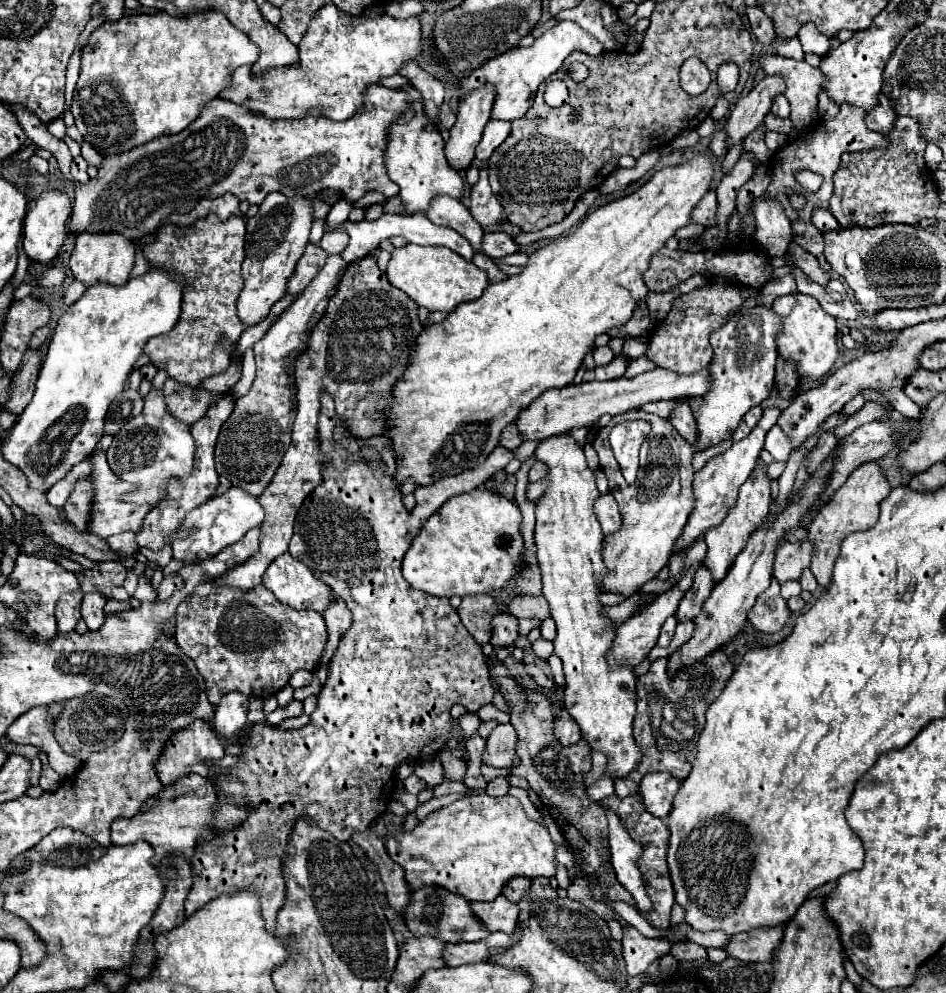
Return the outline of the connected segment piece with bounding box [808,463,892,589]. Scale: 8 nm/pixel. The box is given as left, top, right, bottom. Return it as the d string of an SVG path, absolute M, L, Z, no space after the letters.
M866 463L866 465L860 465L848 477L848 481L834 493L832 501L820 509L820 513L816 515L816 519L808 527L808 539L814 543L810 571L816 577L820 587L828 589L828 585L832 581L832 569L834 569L834 563L840 555L842 539L854 531L868 531L878 521L880 503L882 503L882 499L888 497L890 489L892 487L888 485L882 469L876 463Z

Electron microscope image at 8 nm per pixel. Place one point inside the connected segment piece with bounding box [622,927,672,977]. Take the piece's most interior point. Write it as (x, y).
(639, 952)

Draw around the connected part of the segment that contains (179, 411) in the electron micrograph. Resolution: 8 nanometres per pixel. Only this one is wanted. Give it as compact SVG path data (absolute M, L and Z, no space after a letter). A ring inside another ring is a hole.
M166 379L162 395L166 401L166 409L178 421L182 421L186 425L192 425L198 419L202 419L206 415L206 409L210 407L210 403L214 403L220 397L218 393L208 393L204 389L178 385L178 381L174 381L174 379Z

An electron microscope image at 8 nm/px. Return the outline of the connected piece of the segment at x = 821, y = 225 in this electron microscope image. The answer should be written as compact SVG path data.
M814 209L812 211L812 223L820 229L820 231L826 231L826 229L838 229L838 221L834 221L832 213L826 211L826 209Z

